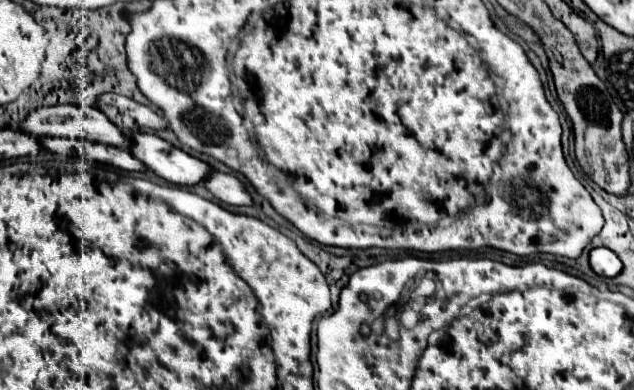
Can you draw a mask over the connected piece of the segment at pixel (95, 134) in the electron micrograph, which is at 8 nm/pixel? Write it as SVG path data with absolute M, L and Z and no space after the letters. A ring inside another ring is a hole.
M55 105L55 107L41 107L35 109L23 123L17 125L17 129L29 133L29 135L41 135L41 137L69 137L69 139L85 139L93 143L103 143L103 145L113 145L121 149L131 147L129 133L113 125L105 113L99 113L97 109L91 115L85 115L77 105Z

